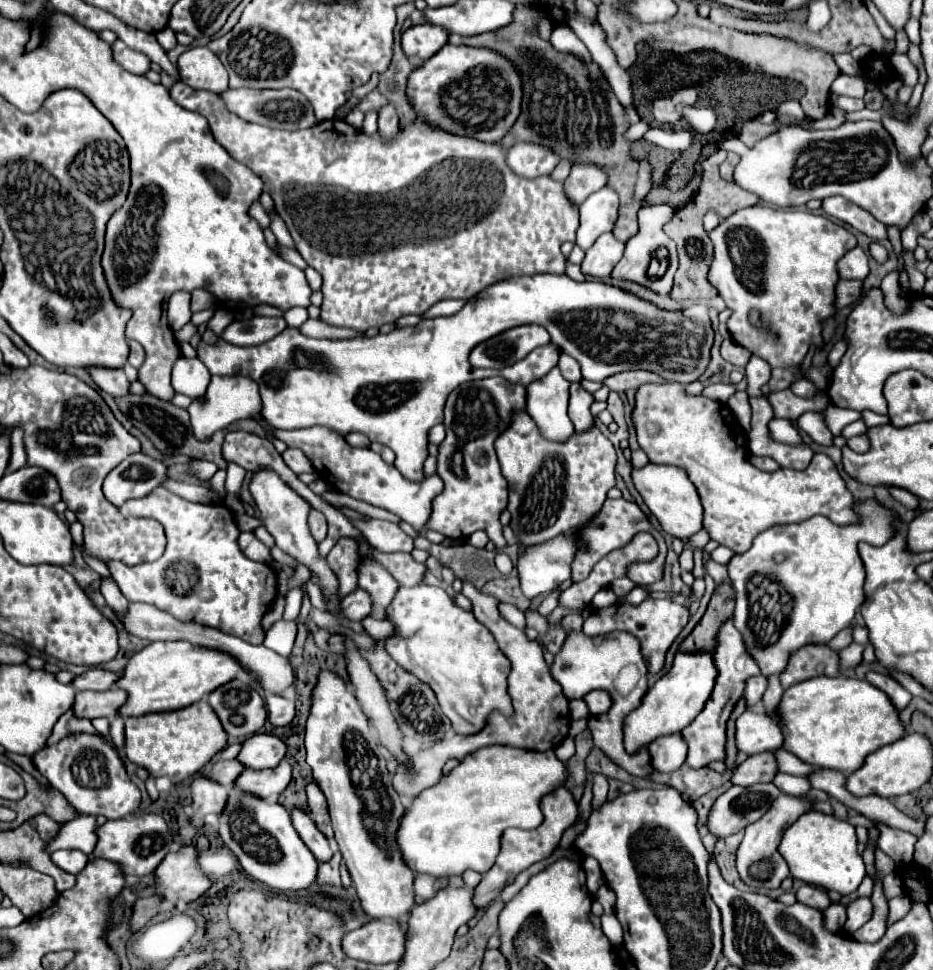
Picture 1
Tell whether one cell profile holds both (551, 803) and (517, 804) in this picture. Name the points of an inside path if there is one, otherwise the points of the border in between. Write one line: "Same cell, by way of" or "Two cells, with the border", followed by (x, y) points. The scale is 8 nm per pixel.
Two cells, with the border (501, 840), (502, 834), (507, 829), (522, 829), (526, 831), (538, 828), (543, 822), (543, 812), (540, 806), (542, 798), (558, 788), (565, 787)

